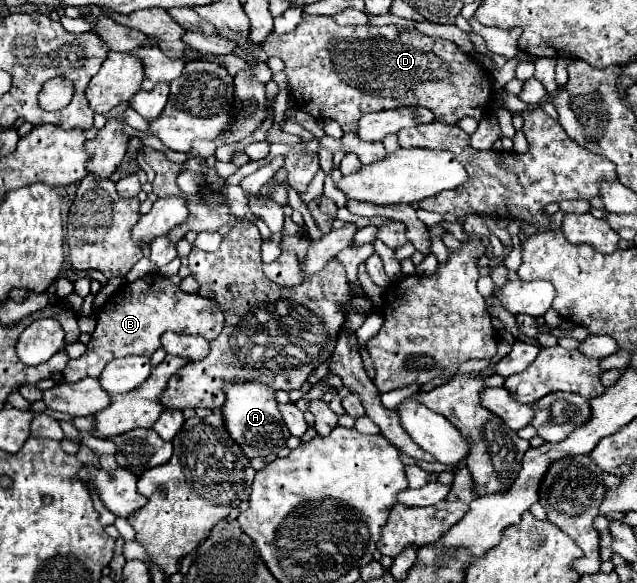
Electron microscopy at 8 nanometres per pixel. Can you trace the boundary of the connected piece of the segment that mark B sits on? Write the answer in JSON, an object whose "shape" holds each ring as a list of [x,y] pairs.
{"shape":[[[146,275],[134,283],[126,283],[116,291],[116,297],[110,299],[96,317],[96,329],[86,345],[86,353],[78,359],[70,359],[64,369],[64,381],[76,383],[84,377],[100,377],[102,369],[118,357],[126,355],[144,355],[152,357],[152,353],[160,347],[160,337],[166,331],[204,335],[208,341],[220,335],[224,329],[224,313],[216,301],[200,295],[186,293],[178,289],[178,285],[170,283],[164,275]]]}

